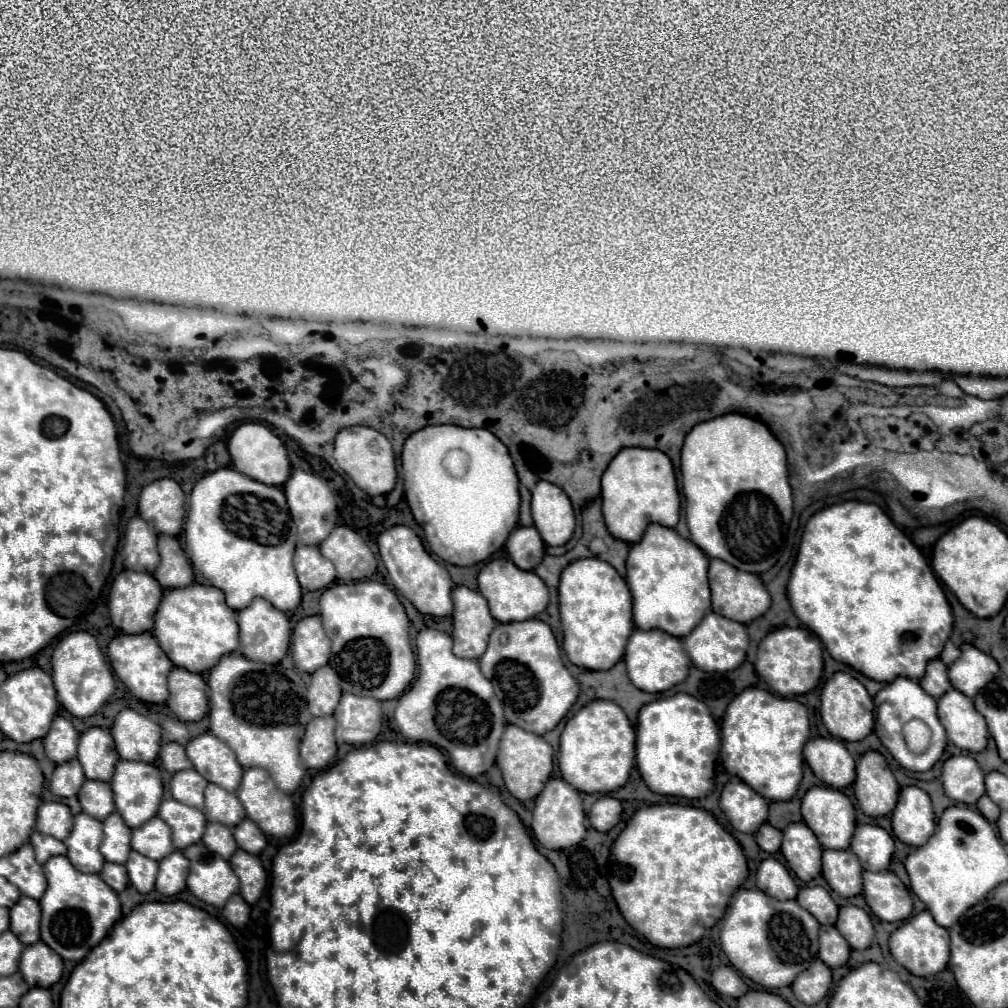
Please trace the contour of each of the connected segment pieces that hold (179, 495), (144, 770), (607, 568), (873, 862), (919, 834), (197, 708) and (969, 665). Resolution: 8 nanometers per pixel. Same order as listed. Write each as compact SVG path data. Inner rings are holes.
M171 478L151 482L141 490L139 516L167 536L177 536L185 518L185 494Z
M119 760L113 780L111 780L111 788L115 794L115 806L117 812L121 812L125 824L129 824L129 828L137 828L141 824L145 824L147 820L151 820L157 810L159 810L159 802L163 798L163 784L161 784L161 772L157 766L153 764L145 764L145 762L129 762L129 760Z
M581 558L561 572L559 612L563 650L571 664L589 670L613 668L625 652L625 640L633 632L631 592L619 572L601 558Z
M859 824L851 840L851 850L861 860L863 870L887 870L893 854L893 838L879 826Z
M917 786L899 792L897 808L891 814L893 834L907 846L923 846L935 832L931 798Z
M173 668L169 672L169 700L167 706L183 722L199 722L207 710L207 684L201 674L187 672L183 668Z
M963 646L961 658L949 666L949 680L953 688L973 698L989 680L1001 674L993 656L977 650L975 646Z

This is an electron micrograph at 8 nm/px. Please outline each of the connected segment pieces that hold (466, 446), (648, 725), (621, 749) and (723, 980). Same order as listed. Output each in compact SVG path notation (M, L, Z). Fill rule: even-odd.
M451 424L425 426L413 432L403 444L403 480L405 480L405 498L415 516L415 522L423 528L429 548L445 562L455 566L473 566L487 560L503 548L509 534L517 528L519 522L519 480L513 468L513 460L505 444L491 434L487 428L461 428ZM451 450L463 450L469 456L469 466L465 476L455 478L443 468L443 458Z
M673 694L645 704L637 722L637 768L649 790L667 796L703 798L713 790L715 760L719 754L719 726L709 708L689 696Z
M593 700L583 706L561 732L559 770L567 784L585 794L613 792L629 780L635 762L635 730L623 712L611 700Z
M719 966L713 972L713 980L711 980L713 988L723 994L723 996L731 996L731 998L741 998L749 988L743 982L743 978L737 974L735 968L731 966Z

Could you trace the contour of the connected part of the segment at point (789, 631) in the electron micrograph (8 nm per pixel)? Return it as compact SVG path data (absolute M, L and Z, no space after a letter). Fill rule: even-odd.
M777 628L769 632L757 648L755 672L767 682L771 692L779 696L797 696L811 692L823 672L821 640L807 628Z

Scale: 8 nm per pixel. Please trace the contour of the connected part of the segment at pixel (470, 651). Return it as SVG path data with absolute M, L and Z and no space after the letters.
M455 586L453 604L453 654L461 658L481 658L489 634L495 628L487 600L477 590Z

